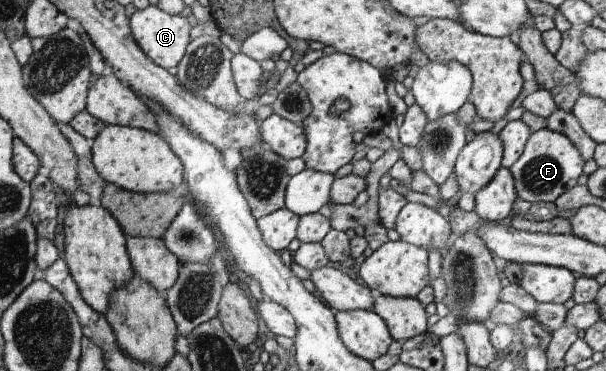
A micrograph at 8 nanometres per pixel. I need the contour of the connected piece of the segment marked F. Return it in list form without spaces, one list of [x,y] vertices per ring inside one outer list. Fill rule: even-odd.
[[[541,128],[532,132],[523,153],[510,167],[517,195],[531,203],[554,202],[559,195],[573,189],[583,173],[584,157],[577,146],[565,135]]]

